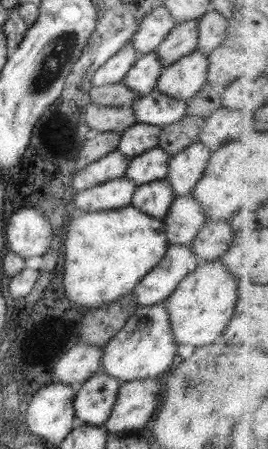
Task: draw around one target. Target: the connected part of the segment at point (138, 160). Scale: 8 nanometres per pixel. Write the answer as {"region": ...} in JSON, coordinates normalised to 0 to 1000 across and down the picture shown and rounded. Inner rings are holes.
{"region":[[[556,330],[519,347],[489,352],[463,394],[481,396],[504,414],[608,401],[619,396],[631,352],[601,330]]]}

